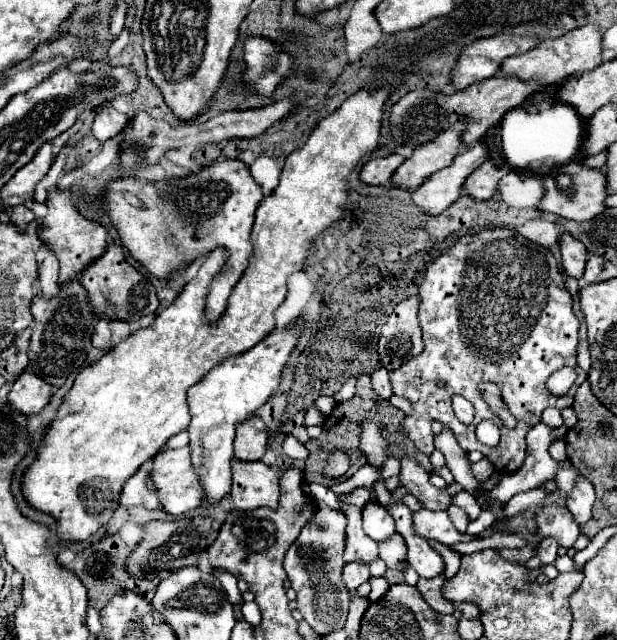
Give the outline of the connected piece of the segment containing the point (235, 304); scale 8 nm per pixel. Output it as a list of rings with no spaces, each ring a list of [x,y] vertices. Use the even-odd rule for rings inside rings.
[[[388,87],[374,91],[360,89],[358,93],[350,95],[332,115],[324,117],[298,151],[288,155],[278,187],[258,205],[256,223],[252,229],[254,257],[250,259],[250,265],[240,281],[234,285],[228,299],[228,309],[218,321],[206,319],[206,295],[210,283],[222,271],[220,267],[224,267],[228,261],[230,253],[224,247],[216,247],[210,253],[198,275],[188,281],[184,291],[170,307],[156,315],[150,327],[138,329],[126,341],[112,347],[100,361],[76,375],[72,389],[66,393],[56,413],[56,419],[48,427],[44,445],[38,449],[38,459],[24,473],[22,487],[24,497],[32,507],[56,517],[60,539],[84,541],[104,523],[108,523],[118,507],[124,483],[144,461],[154,457],[172,435],[186,431],[190,423],[186,391],[212,367],[216,367],[224,355],[238,355],[240,351],[254,347],[264,335],[268,335],[268,331],[272,331],[272,327],[276,327],[274,311],[288,295],[288,277],[296,271],[304,271],[306,259],[314,249],[314,239],[342,217],[344,205],[348,203],[348,175],[362,157],[374,153],[380,145],[382,113],[388,97]]]

